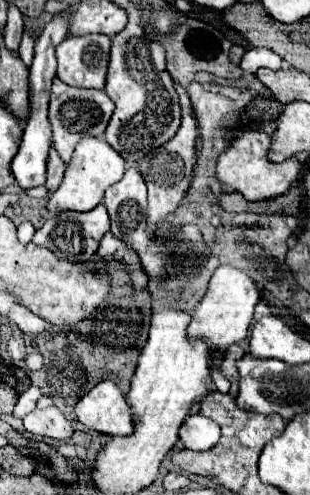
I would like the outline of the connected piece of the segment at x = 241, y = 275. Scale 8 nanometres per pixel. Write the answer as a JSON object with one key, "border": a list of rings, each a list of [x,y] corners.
{"border":[[[220,266],[210,278],[204,298],[192,310],[192,320],[188,326],[190,340],[206,340],[210,350],[216,348],[226,350],[228,346],[238,344],[248,334],[248,326],[258,300],[260,300],[258,286],[244,270],[232,266]]]}

